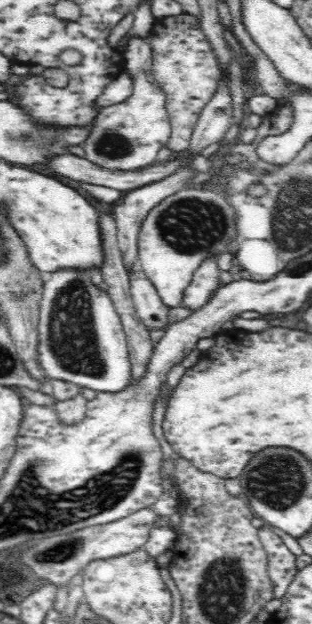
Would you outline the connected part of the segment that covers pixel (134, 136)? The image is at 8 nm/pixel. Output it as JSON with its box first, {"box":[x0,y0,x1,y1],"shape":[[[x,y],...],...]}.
{"box":[78,35,171,171],"shape":[[[134,35],[128,38],[123,52],[125,67],[131,73],[131,95],[121,103],[102,107],[92,121],[86,138],[78,145],[89,163],[101,168],[136,171],[157,162],[157,152],[166,145],[171,135],[171,122],[166,110],[166,95],[153,75],[151,44],[146,38]]]}

